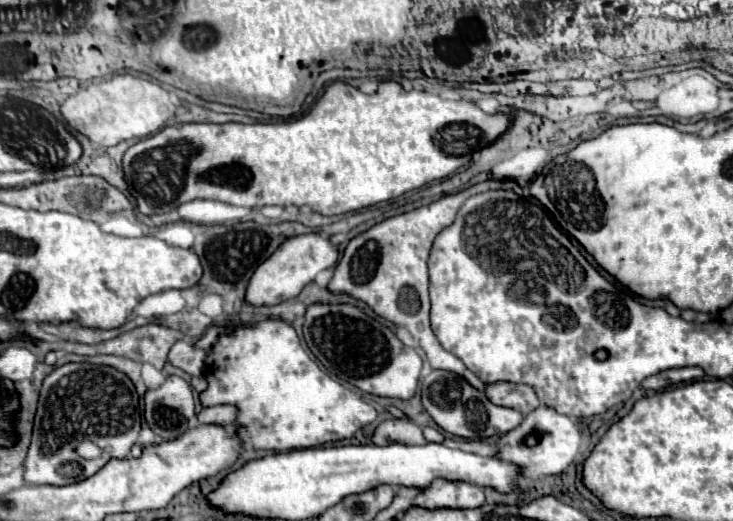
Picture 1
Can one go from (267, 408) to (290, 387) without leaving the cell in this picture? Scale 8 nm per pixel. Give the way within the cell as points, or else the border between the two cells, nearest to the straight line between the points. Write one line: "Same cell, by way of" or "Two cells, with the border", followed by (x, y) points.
Same cell, by way of (283, 406)

